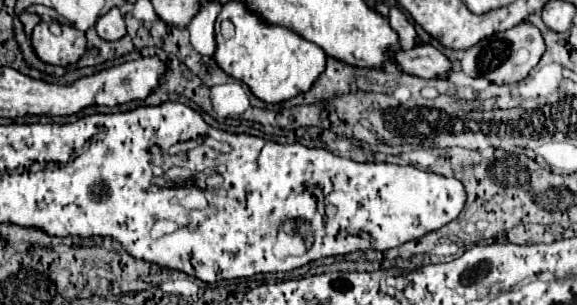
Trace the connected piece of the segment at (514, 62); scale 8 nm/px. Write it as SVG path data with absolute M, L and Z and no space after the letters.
M521 22L501 34L493 34L481 42L477 42L475 46L467 48L461 52L459 62L461 62L461 70L467 76L483 76L493 84L515 84L521 82L523 78L527 78L527 74L537 66L539 58L545 52L545 42L541 38L541 32L527 22Z

